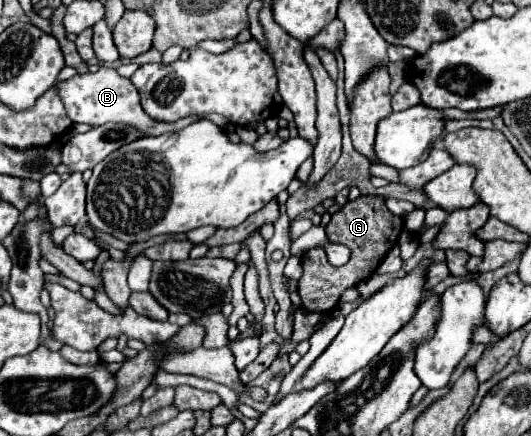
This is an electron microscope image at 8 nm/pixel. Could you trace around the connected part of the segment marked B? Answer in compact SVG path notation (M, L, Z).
M100 67L96 73L76 75L68 81L58 81L54 87L58 87L58 91L62 91L64 107L68 111L68 117L74 123L86 123L86 125L96 127L96 125L104 125L108 121L116 121L116 123L126 123L126 125L132 125L140 131L146 131L148 135L162 135L168 131L178 131L186 125L198 121L198 117L186 117L186 119L180 119L176 123L162 123L162 121L150 119L144 113L144 109L140 107L138 91L130 83L130 79L120 77L116 73L116 69L112 69L112 67Z

